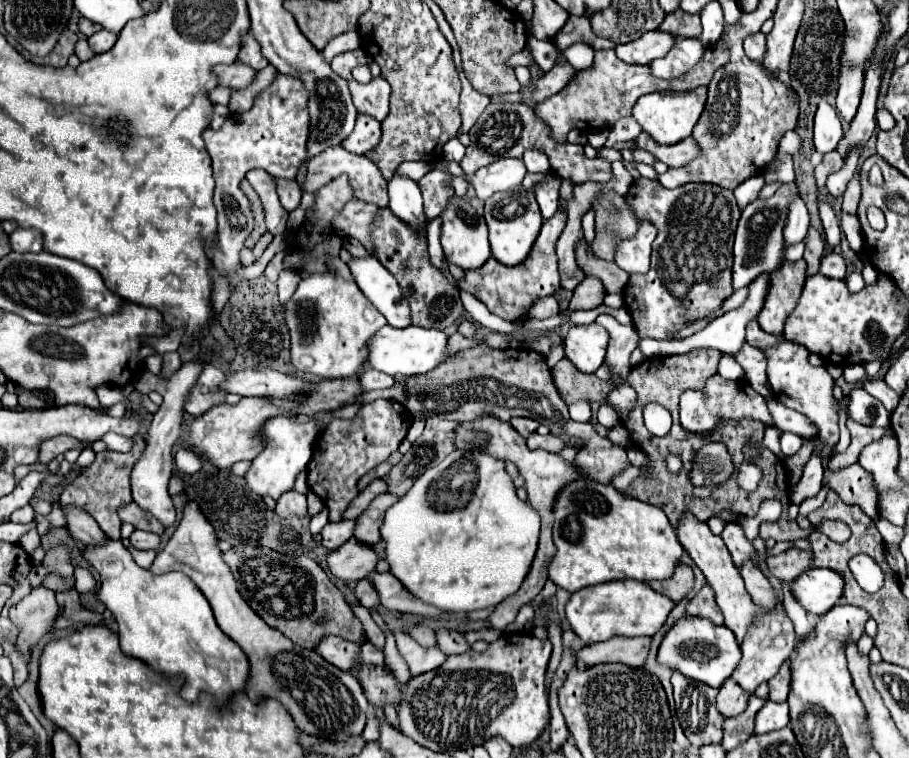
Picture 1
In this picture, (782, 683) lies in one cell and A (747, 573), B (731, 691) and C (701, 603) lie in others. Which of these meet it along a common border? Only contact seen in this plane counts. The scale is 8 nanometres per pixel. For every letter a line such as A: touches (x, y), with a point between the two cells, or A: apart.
A: apart
B: apart
C: apart

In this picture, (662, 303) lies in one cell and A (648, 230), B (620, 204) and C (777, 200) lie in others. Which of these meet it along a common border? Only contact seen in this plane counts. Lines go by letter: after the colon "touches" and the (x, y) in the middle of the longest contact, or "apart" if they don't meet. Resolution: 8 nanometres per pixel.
A: touches (650, 247)
B: touches (632, 208)
C: touches (732, 251)

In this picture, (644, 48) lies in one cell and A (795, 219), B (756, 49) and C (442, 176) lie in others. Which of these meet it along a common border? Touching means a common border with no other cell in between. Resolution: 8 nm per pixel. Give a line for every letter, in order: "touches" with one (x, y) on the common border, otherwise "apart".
A: apart
B: apart
C: apart

